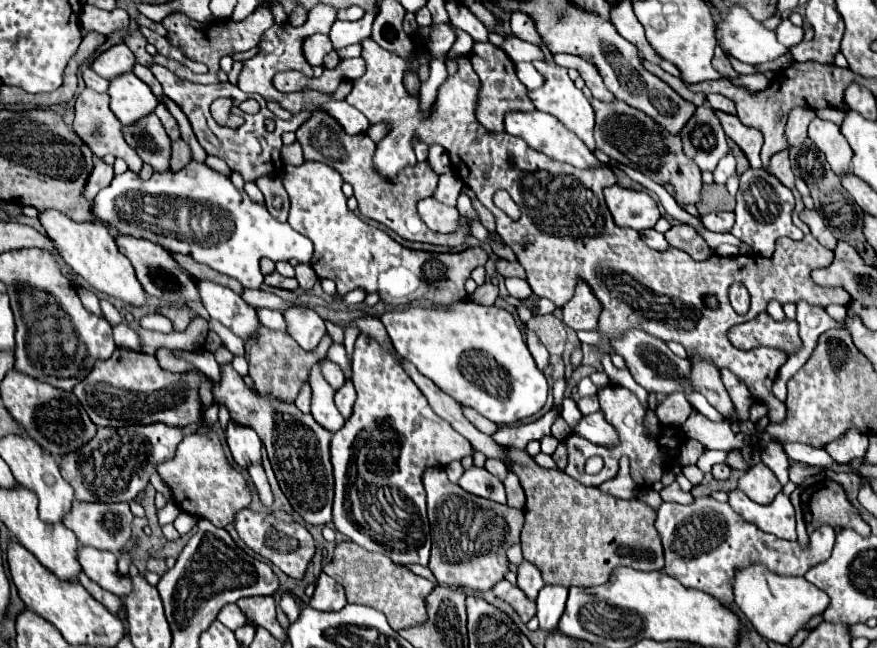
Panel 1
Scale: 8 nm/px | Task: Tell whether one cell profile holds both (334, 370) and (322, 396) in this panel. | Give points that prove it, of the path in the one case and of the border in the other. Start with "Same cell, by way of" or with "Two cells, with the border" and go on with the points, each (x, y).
Two cells, with the border (320, 362), (321, 371), (323, 377), (325, 378), (325, 381), (327, 381), (329, 385), (332, 385), (333, 389), (336, 390)

